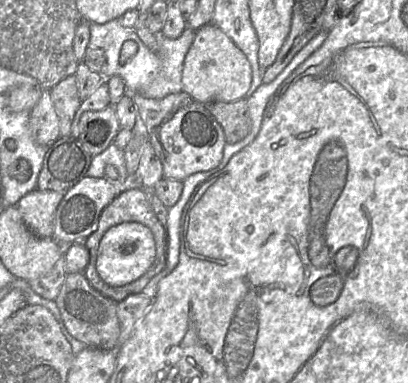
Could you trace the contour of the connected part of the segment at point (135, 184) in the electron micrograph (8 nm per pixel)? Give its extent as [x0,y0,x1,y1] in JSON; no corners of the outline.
[53,175,143,242]

